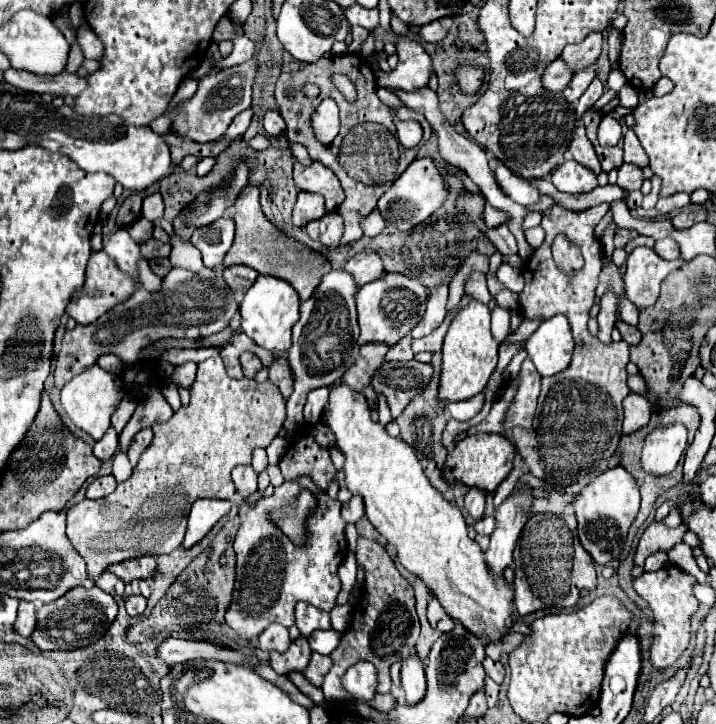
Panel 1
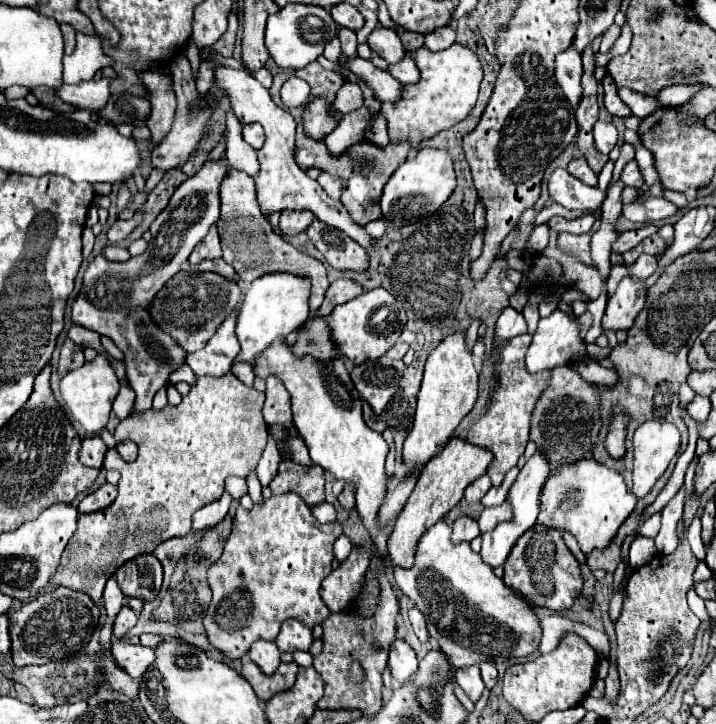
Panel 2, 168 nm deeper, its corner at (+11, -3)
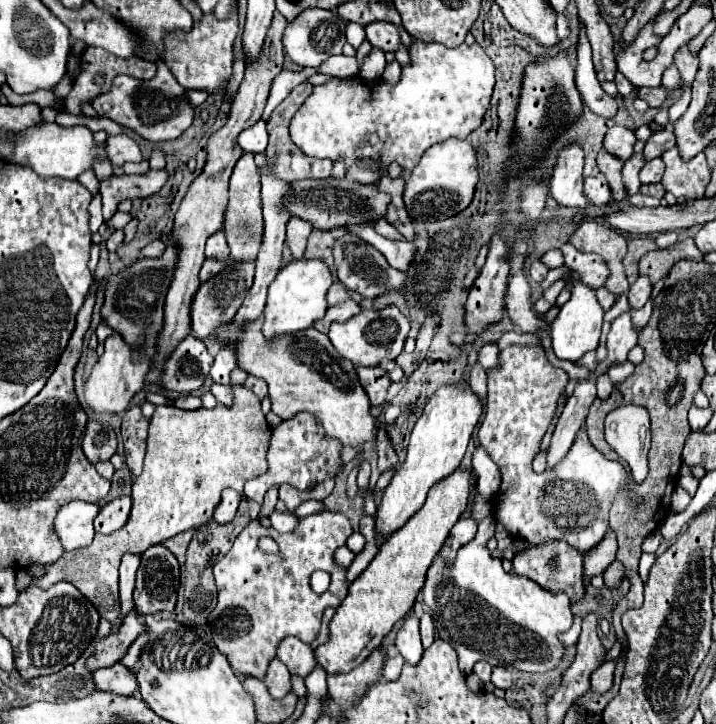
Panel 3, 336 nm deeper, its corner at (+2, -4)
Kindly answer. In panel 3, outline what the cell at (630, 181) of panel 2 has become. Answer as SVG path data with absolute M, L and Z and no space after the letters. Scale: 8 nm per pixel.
M657 157L657 159L651 159L645 163L639 177L641 177L641 183L659 183L663 173L665 173L665 163Z

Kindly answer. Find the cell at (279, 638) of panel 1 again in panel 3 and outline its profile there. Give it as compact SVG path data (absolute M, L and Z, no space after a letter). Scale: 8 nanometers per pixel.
M273 659L269 663L269 669L263 681L269 689L269 695L273 695L273 699L281 699L291 691L291 675L279 659Z

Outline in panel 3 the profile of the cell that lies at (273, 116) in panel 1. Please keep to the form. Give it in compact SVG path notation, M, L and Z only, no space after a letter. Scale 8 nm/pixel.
M265 121L255 123L253 127L245 129L239 135L239 145L243 147L245 153L263 153L267 147L267 131L265 131Z

